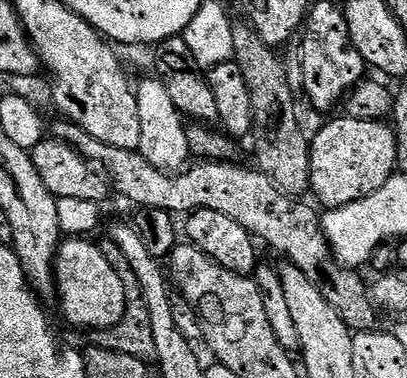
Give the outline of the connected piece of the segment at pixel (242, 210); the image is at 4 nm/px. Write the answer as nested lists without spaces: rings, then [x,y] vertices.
[[[70,122],[62,123],[56,126],[55,132],[53,132],[54,139],[64,140],[66,144],[79,151],[86,160],[90,160],[92,164],[102,169],[109,177],[114,191],[120,192],[129,203],[135,204],[136,209],[156,208],[172,214],[180,214],[179,212],[190,214],[196,208],[221,210],[221,214],[233,218],[233,222],[241,222],[241,226],[245,226],[245,230],[250,232],[256,241],[262,242],[264,240],[269,247],[276,248],[281,255],[287,256],[283,258],[296,264],[305,274],[309,274],[309,278],[319,287],[321,294],[325,294],[329,306],[333,306],[333,310],[337,310],[337,314],[341,314],[341,322],[345,322],[345,326],[349,326],[352,333],[374,332],[380,327],[379,316],[381,317],[381,312],[371,298],[368,281],[363,281],[356,269],[345,268],[335,261],[335,255],[331,252],[327,235],[323,229],[320,213],[318,211],[315,213],[309,205],[302,204],[304,202],[302,199],[286,196],[264,172],[259,171],[258,167],[242,168],[239,162],[203,160],[195,162],[199,164],[192,163],[190,167],[178,174],[162,172],[157,170],[157,166],[153,166],[153,162],[146,160],[138,150],[130,152],[129,150],[117,150],[117,146],[105,146],[105,142],[97,142],[97,138],[93,138],[93,134],[85,134],[85,130],[81,130],[81,126]]]

